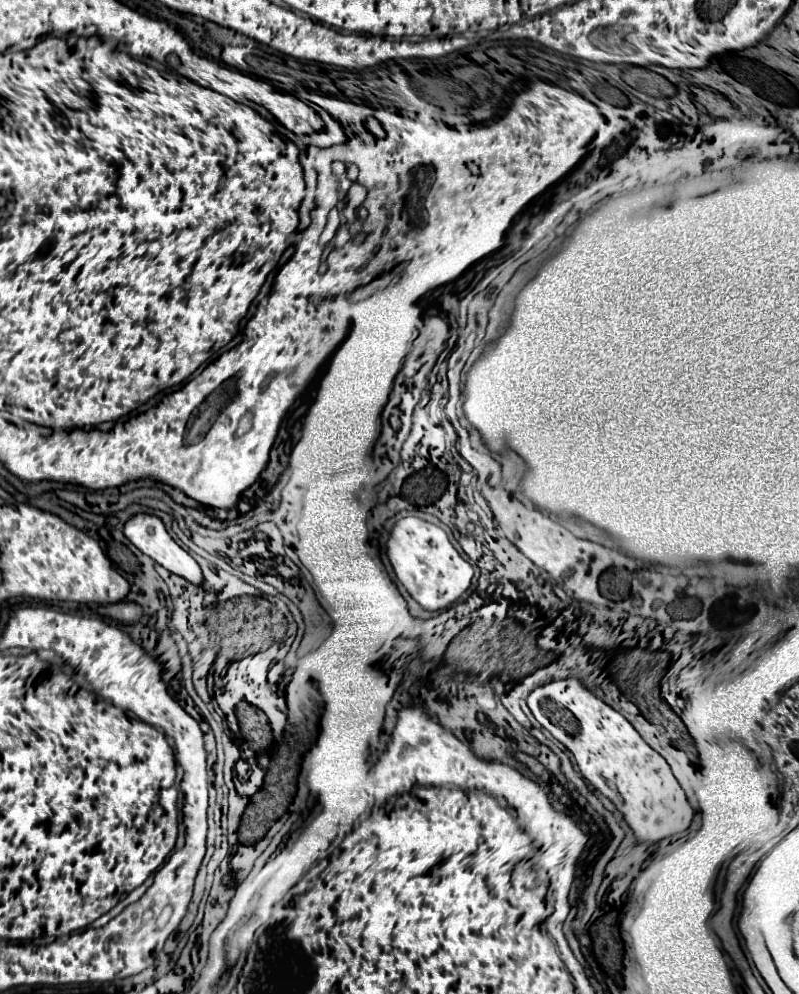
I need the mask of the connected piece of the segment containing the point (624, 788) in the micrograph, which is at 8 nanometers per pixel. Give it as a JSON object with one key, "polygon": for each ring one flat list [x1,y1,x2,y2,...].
{"polygon":[[567,677,539,685,529,695,527,705,535,719,573,753,585,781,607,795,625,815,639,843,655,843,689,827,693,809,667,761,645,743,619,711,589,691,583,681]]}

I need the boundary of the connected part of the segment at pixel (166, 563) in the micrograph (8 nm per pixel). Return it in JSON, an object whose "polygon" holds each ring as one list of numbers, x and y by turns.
{"polygon":[[135,515,125,523,123,533,139,551,149,555,167,571,197,587,203,585,199,563,171,539,161,519,151,515]]}

